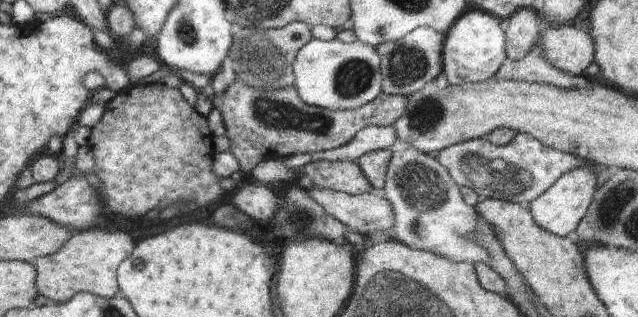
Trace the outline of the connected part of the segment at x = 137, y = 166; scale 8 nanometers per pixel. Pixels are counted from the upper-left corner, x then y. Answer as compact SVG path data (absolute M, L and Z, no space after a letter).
M152 80L144 82L144 84L128 85L126 88L118 91L116 96L104 104L103 114L100 120L91 128L91 134L88 138L87 145L93 152L93 158L95 159L95 174L100 178L102 187L98 190L92 187L84 175L79 175L77 178L70 178L57 188L52 189L48 194L45 194L42 198L27 204L24 208L25 212L36 213L37 215L45 216L52 219L54 222L60 223L62 226L67 226L74 233L81 231L82 229L89 229L90 227L99 226L101 220L106 214L120 214L122 218L140 218L144 216L149 210L162 210L176 204L176 202L188 202L188 206L181 208L182 212L194 212L194 210L200 210L205 207L214 204L220 196L225 192L220 187L221 178L213 171L212 165L214 162L214 154L216 153L213 147L213 129L207 126L208 119L204 118L198 113L192 105L189 105L178 88L168 88L164 84L156 84Z

